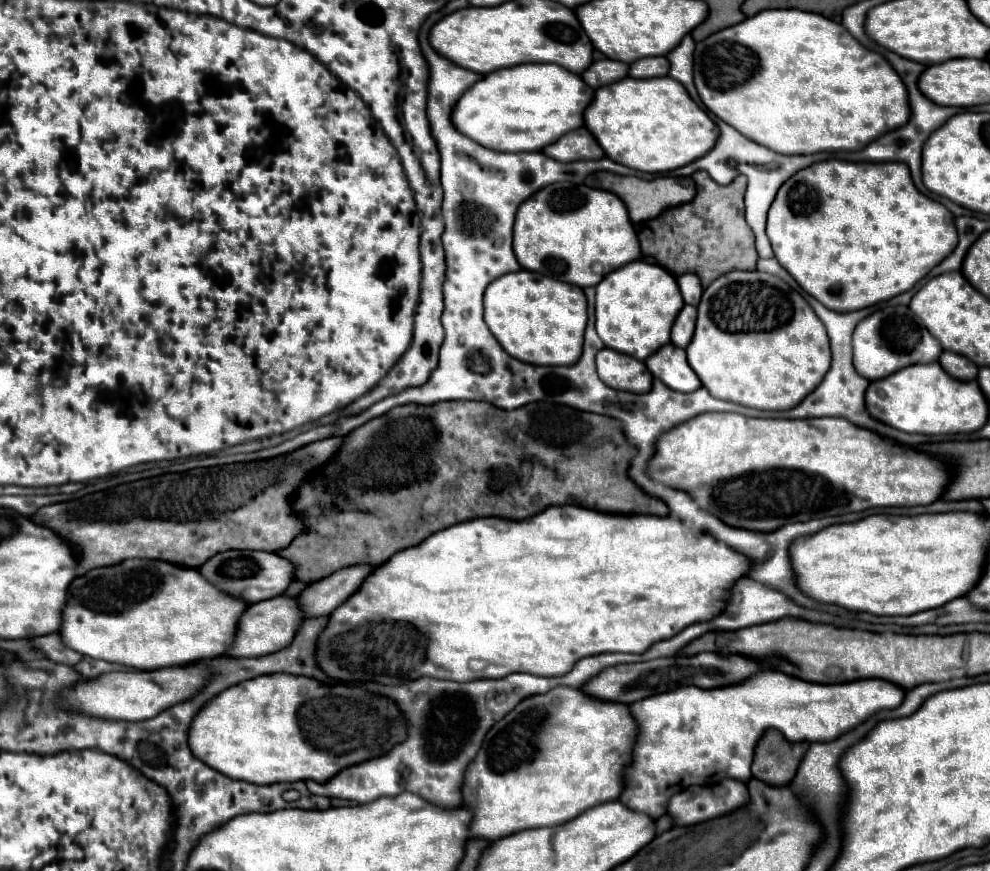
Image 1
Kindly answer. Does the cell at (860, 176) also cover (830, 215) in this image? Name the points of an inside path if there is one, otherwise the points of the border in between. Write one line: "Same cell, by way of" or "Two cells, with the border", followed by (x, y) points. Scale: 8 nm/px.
Same cell, by way of (858, 184), (857, 215)

